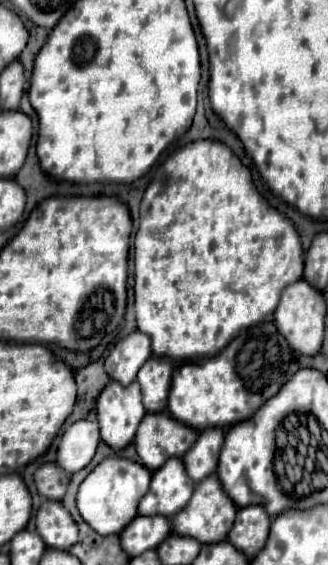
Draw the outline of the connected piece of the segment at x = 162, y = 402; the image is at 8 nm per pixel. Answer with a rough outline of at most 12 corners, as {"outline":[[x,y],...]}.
{"outline":[[148,359],[138,383],[148,413],[162,413],[174,363]]}

